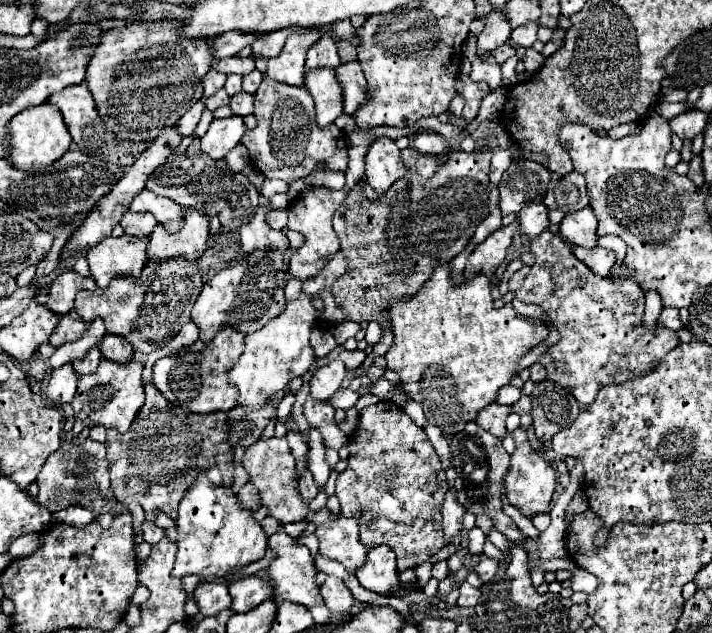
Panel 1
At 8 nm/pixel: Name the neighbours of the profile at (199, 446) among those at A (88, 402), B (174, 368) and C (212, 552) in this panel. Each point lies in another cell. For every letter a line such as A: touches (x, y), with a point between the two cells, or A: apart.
A: touches (130, 424)
B: touches (195, 412)
C: touches (186, 490)

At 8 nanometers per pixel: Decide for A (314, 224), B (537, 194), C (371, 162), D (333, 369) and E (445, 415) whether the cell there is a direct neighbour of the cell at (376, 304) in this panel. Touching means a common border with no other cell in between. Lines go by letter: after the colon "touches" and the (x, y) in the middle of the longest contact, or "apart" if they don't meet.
A: touches (332, 224)
B: touches (499, 196)
C: touches (401, 177)
D: apart
E: touches (419, 287)

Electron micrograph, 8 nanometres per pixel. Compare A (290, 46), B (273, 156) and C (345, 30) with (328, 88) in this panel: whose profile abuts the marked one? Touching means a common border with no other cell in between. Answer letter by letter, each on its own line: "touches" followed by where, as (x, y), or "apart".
A: touches (303, 76)
B: touches (315, 108)
C: apart

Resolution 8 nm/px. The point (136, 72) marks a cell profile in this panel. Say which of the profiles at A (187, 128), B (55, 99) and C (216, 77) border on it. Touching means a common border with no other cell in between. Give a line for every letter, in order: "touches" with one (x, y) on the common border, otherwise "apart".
A: touches (188, 109)
B: touches (98, 114)
C: touches (202, 80)

